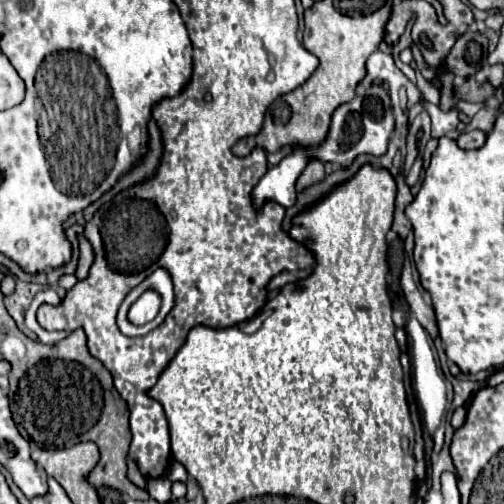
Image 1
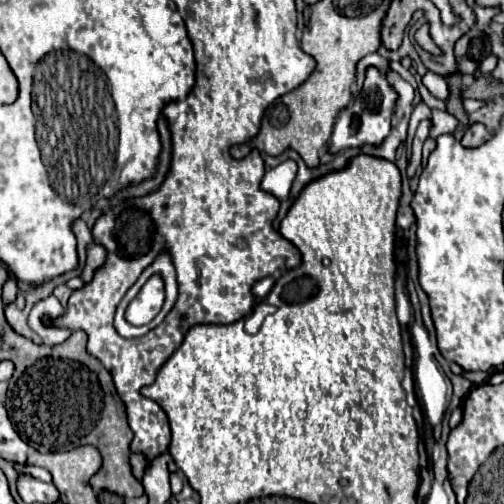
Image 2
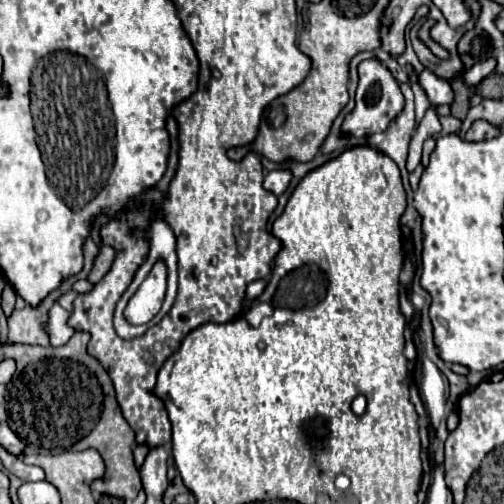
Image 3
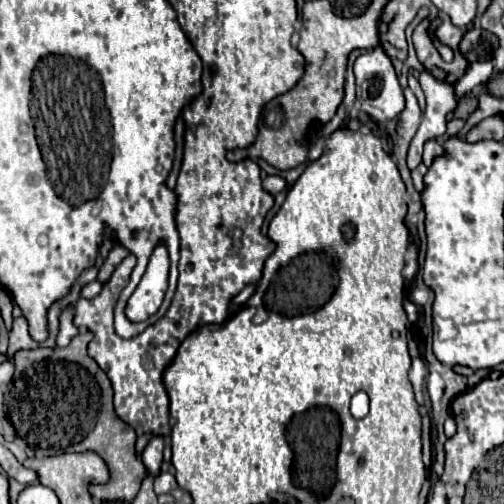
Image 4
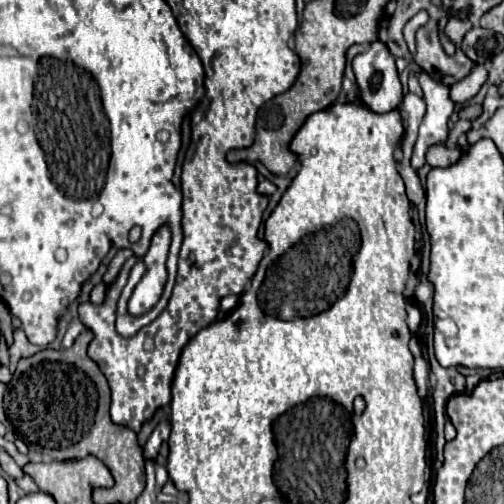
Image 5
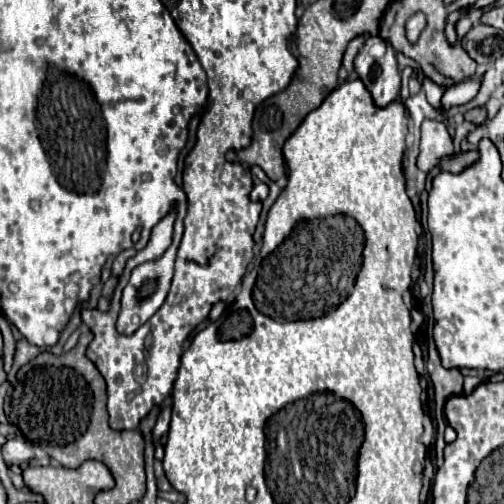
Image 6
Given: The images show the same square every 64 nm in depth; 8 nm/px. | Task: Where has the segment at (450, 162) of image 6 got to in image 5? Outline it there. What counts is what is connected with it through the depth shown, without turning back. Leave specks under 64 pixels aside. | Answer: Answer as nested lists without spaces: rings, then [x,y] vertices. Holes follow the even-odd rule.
[[[446,144],[430,146],[426,152],[426,162],[430,166],[448,166],[448,164],[454,164],[458,158],[460,158],[460,150],[454,150]]]

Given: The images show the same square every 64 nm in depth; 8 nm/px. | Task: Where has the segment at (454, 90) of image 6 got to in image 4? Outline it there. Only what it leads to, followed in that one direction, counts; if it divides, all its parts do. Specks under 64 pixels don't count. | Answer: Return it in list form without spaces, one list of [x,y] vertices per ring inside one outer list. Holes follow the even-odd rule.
[[[492,62],[470,64],[466,74],[454,86],[456,88],[456,96],[464,96],[464,94],[472,92],[472,88],[486,84],[490,80],[490,76],[492,76]]]

